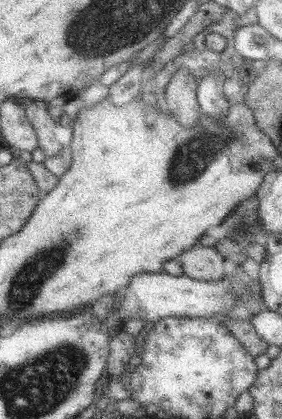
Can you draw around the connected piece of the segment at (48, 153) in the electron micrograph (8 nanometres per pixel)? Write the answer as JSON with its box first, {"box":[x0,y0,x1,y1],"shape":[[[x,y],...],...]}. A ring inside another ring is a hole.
{"box":[24,100,63,157],"shape":[[[32,100],[30,104],[27,104],[24,116],[34,128],[38,142],[37,148],[45,154],[45,157],[59,156],[63,147],[55,140],[53,135],[53,127],[57,122],[49,116],[45,102]]]}

